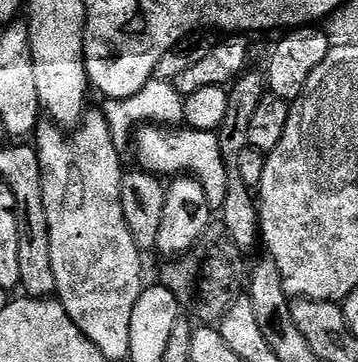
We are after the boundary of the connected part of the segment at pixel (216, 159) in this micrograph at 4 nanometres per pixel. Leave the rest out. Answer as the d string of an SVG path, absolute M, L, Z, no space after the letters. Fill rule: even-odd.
M147 123L133 134L134 157L138 160L137 168L144 173L152 173L163 179L173 179L183 172L182 161L189 172L201 181L206 189L211 210L221 210L224 199L228 195L228 171L225 167L224 155L218 133L190 131L182 141L183 130L178 127L166 128Z

